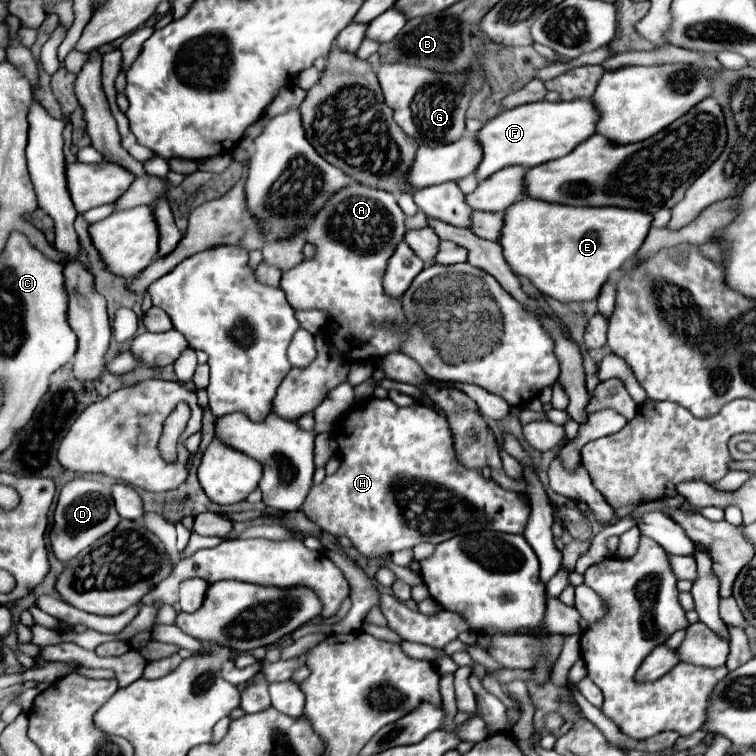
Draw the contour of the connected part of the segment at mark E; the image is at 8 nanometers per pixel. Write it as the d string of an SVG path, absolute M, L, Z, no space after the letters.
M524 197L504 211L500 247L512 273L526 277L544 297L562 303L592 301L600 287L644 243L652 215L616 207L568 207Z

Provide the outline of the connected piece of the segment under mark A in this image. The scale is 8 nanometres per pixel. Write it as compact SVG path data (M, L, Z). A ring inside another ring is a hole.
M350 185L342 193L336 193L328 205L312 219L308 225L308 243L316 245L316 255L312 259L304 259L296 269L290 269L282 275L280 287L286 293L288 303L294 309L324 309L330 315L328 331L332 335L332 343L342 351L348 361L362 361L382 357L386 353L400 351L400 341L404 337L406 321L402 315L402 305L398 299L390 299L382 289L382 273L392 249L404 239L406 215L396 203L396 195L382 189L372 189L366 185ZM372 323L392 323L392 329L374 329Z

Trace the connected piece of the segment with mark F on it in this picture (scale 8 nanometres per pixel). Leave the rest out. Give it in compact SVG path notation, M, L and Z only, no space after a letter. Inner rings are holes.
M588 99L558 101L558 103L542 101L502 111L496 117L488 119L484 127L474 135L482 147L482 161L474 175L482 181L488 175L510 165L522 165L530 169L550 159L568 155L578 143L594 135L596 121L598 111Z

